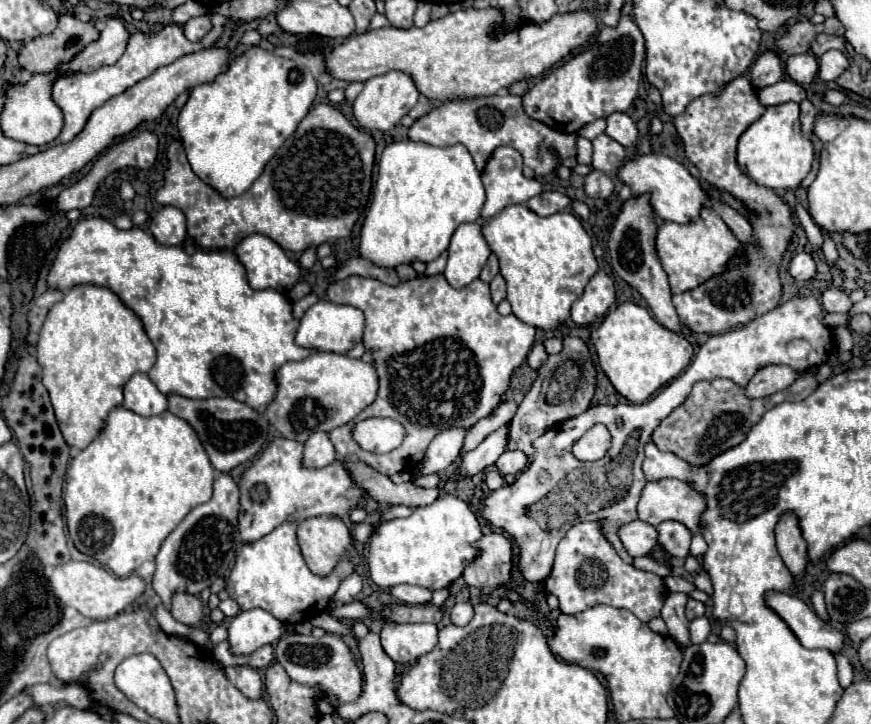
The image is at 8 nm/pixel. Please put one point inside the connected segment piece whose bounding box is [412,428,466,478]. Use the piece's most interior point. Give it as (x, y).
(445, 448)

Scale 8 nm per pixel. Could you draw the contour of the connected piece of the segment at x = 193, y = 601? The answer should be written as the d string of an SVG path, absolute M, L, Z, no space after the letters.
M174 594L172 596L172 616L186 626L200 626L202 622L202 602L192 594Z

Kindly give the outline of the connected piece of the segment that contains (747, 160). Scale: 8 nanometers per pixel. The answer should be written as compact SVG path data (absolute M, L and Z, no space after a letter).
M796 102L768 106L766 112L754 124L750 124L738 140L738 164L744 174L760 186L768 186L774 190L796 190L810 172L812 158L814 146L810 138L802 136L800 106Z

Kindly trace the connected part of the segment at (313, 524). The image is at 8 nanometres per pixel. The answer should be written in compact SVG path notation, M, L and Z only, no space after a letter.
M336 516L308 518L298 524L302 556L316 576L328 576L346 554L352 538L346 524Z

